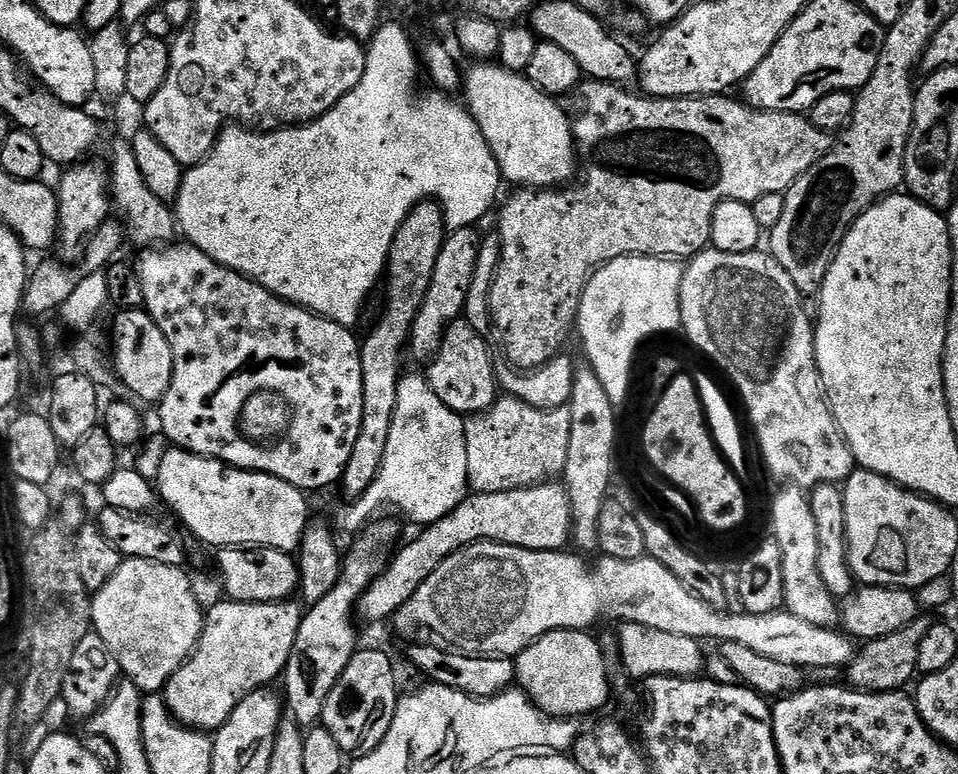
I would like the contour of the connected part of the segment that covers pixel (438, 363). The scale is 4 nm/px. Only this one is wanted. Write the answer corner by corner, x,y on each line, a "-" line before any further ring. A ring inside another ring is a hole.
461,318
455,320
446,330
440,343
440,349
432,357
426,368
429,386
450,406
450,410
461,414
486,411
498,399
496,366
494,356
488,353
488,344
481,333

